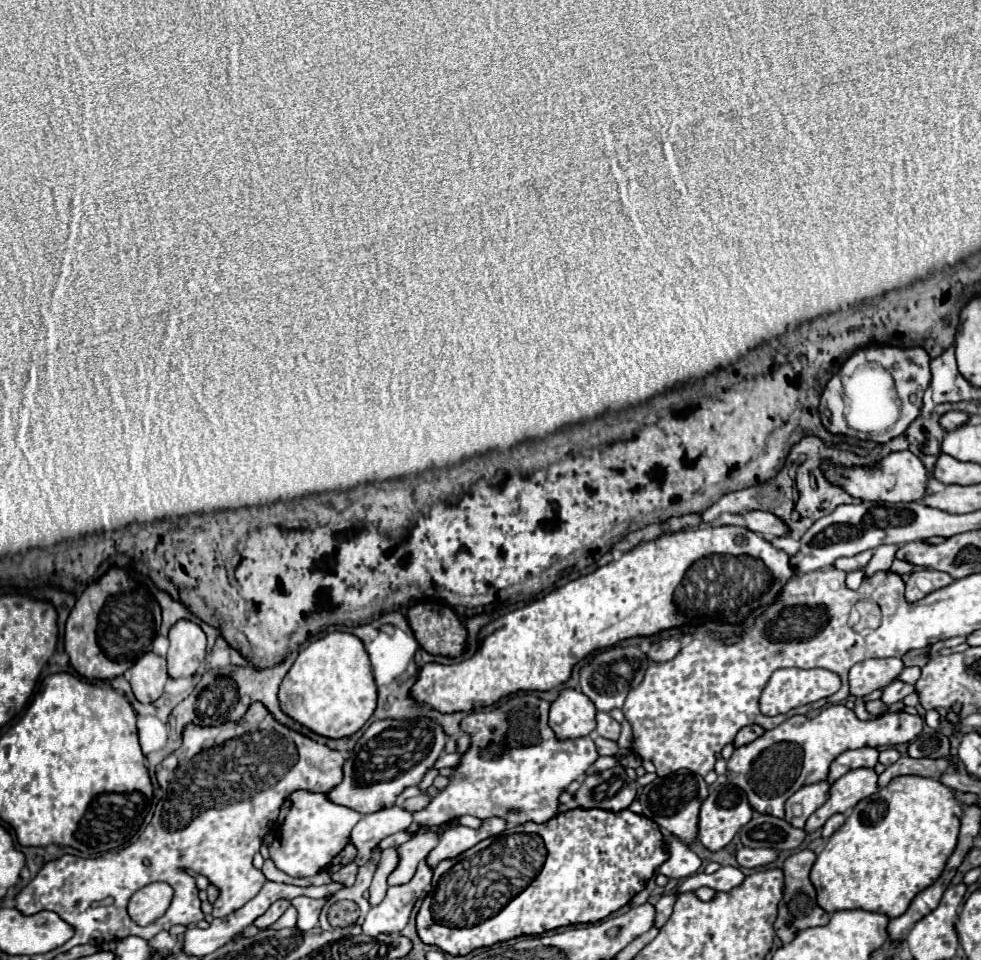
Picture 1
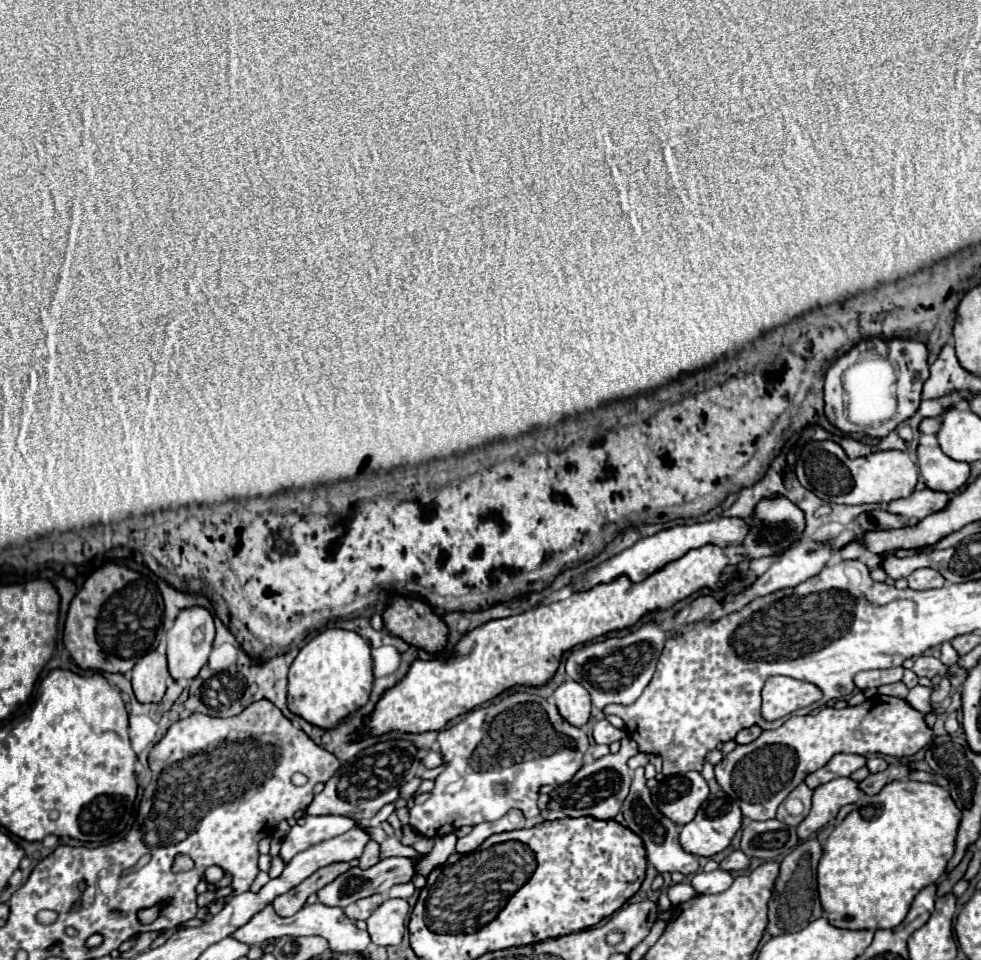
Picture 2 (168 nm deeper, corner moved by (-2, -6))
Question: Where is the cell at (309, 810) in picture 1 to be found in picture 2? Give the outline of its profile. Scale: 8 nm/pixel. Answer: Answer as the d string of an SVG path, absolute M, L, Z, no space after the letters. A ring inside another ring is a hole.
M306 815L302 823L296 823L282 841L280 857L292 859L298 851L306 851L316 843L338 837L354 827L354 819L342 815Z

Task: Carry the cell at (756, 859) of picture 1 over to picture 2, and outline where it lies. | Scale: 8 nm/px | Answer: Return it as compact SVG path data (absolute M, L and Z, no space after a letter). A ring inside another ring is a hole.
M732 851L726 859L720 861L720 869L722 871L740 871L740 869L746 869L748 863L750 859L742 851Z

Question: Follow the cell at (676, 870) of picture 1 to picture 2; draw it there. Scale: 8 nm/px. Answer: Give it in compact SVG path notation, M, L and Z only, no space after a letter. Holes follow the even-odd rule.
M638 767L632 775L632 785L630 785L630 793L628 797L624 799L622 803L622 815L624 815L624 821L626 821L626 827L632 829L636 835L640 835L640 839L644 841L644 847L646 847L646 859L648 863L652 863L660 873L664 871L680 871L684 875L690 875L690 873L696 873L698 871L698 857L682 851L680 843L678 843L678 825L670 819L666 819L658 807L654 805L652 801L652 795L650 795L650 789L646 787L646 777L644 777L644 767Z

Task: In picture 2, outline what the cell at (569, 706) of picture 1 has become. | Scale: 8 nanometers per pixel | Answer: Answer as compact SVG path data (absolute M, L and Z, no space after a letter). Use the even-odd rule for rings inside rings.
M564 681L554 691L554 701L558 705L560 715L576 727L582 727L592 713L592 703L588 691L576 681Z

